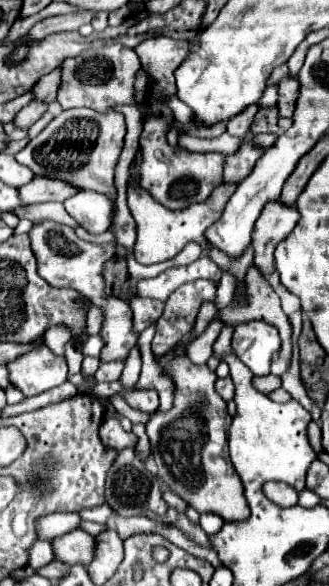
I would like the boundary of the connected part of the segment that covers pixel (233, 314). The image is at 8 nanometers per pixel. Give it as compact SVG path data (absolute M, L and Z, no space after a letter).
M253 264L247 268L243 286L247 286L247 288L243 288L245 292L233 296L233 302L229 302L225 308L221 308L221 312L219 312L217 318L225 326L235 326L235 324L241 324L241 322L247 322L247 320L257 320L257 318L261 318L261 320L277 326L279 336L281 336L281 356L285 360L289 360L289 356L291 356L291 324L289 324L289 318L285 316L285 312L281 310L279 296L275 294L275 290L269 286L269 282L261 276L261 272L257 270L257 266L253 266Z

